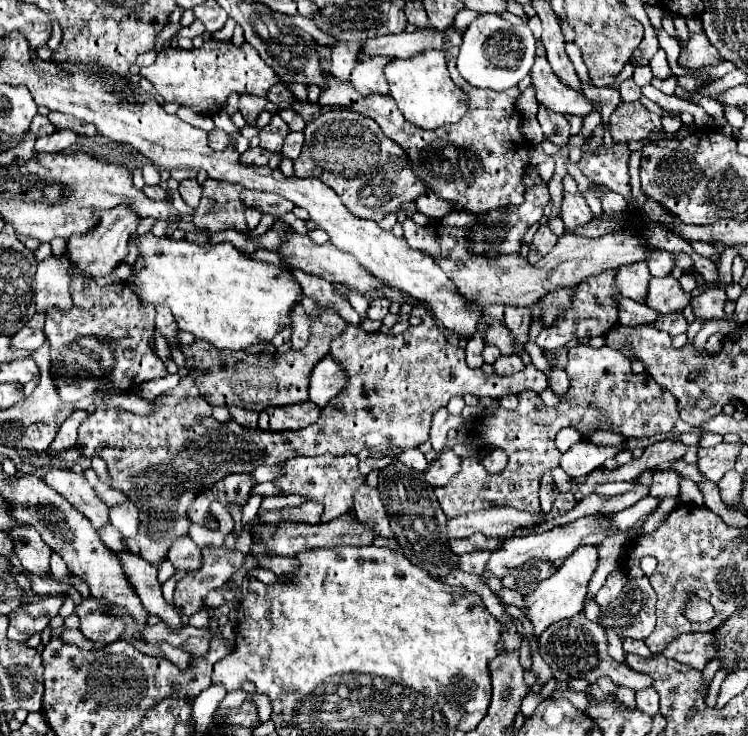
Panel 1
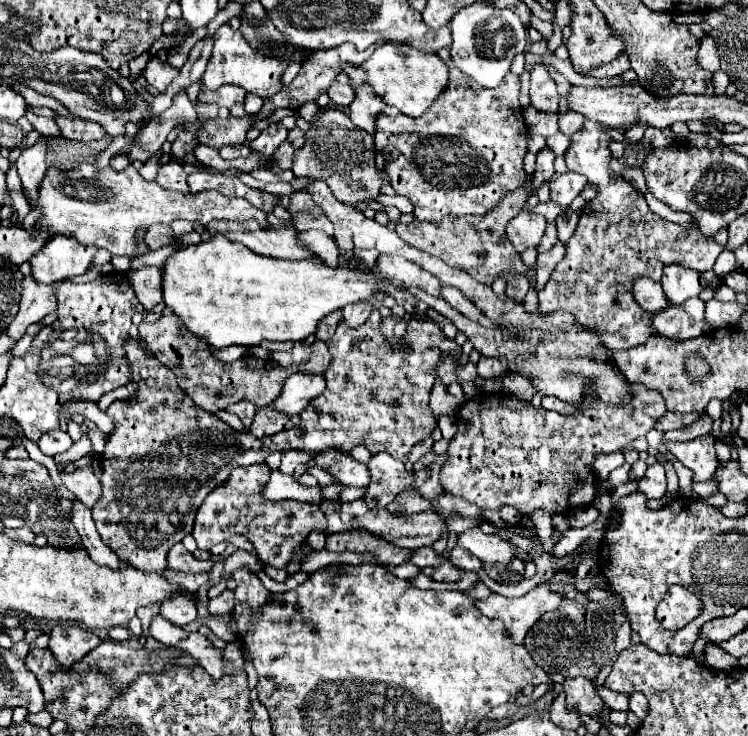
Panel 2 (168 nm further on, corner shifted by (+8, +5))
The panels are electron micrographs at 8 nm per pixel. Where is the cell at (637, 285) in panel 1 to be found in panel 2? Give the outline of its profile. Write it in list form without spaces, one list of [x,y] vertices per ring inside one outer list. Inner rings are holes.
[[[637,278],[637,282],[633,282],[633,296],[647,312],[657,312],[671,306],[661,290],[661,284],[651,278]]]

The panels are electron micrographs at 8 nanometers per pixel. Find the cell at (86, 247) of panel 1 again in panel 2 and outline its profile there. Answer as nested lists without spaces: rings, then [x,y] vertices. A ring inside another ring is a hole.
[[[57,234],[29,262],[37,282],[53,284],[85,274],[93,258],[95,254],[91,254],[89,246],[81,246],[75,238]]]

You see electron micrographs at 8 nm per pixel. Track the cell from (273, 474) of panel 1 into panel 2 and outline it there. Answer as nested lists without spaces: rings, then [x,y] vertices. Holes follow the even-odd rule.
[[[289,450],[289,452],[283,452],[279,470],[283,474],[293,474],[299,464],[305,464],[309,460],[311,460],[311,454],[305,454],[305,452],[299,452],[299,450]]]

